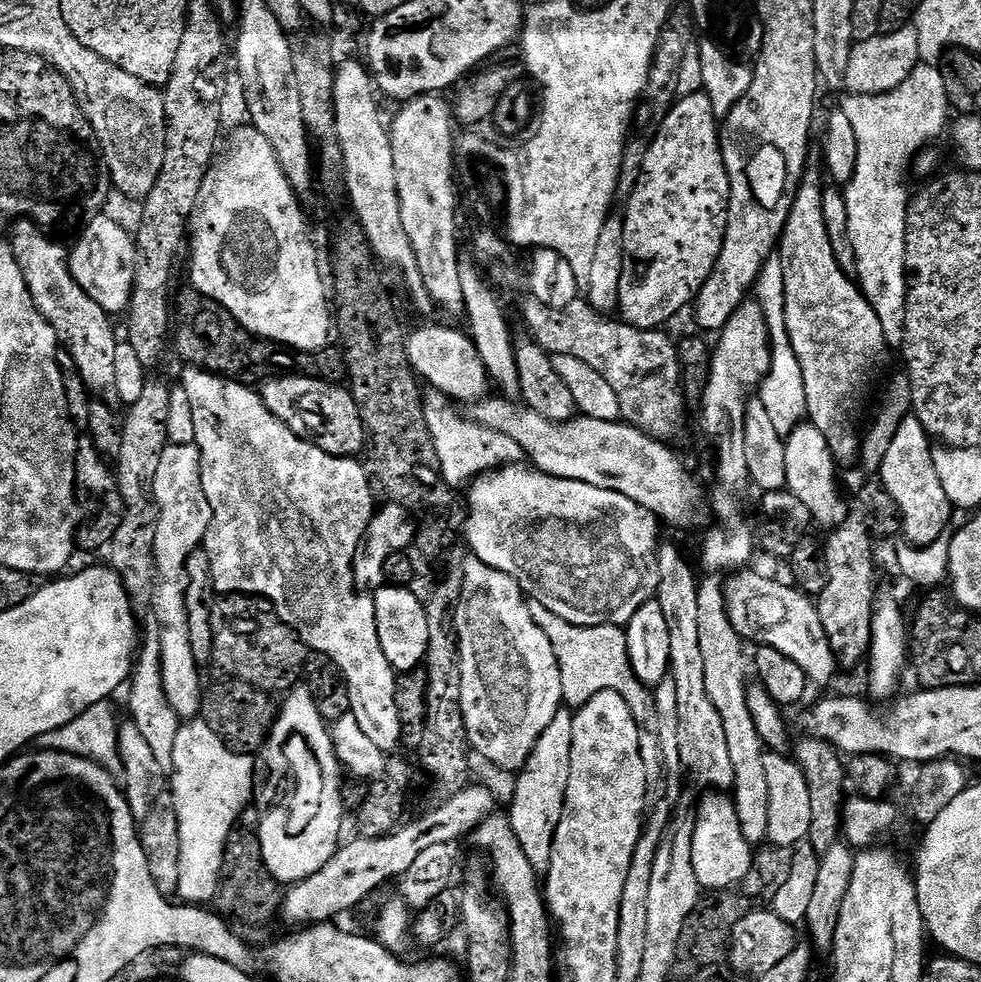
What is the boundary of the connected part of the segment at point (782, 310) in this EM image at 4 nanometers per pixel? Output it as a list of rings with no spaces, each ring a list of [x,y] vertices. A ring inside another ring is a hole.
[[[773,253],[762,266],[760,277],[756,280],[755,299],[766,314],[766,326],[772,343],[770,370],[758,385],[758,397],[766,406],[768,417],[778,434],[787,438],[798,425],[805,423],[808,407],[806,406],[806,382],[802,382],[802,366],[798,354],[794,354],[794,346],[790,346],[790,334],[786,330],[786,278],[782,270],[779,253]]]

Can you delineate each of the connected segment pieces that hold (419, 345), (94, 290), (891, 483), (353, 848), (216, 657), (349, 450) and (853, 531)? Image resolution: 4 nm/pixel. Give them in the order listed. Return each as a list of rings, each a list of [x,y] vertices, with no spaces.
[[[440,324],[420,328],[417,332],[409,331],[406,336],[408,361],[413,372],[429,389],[441,392],[453,402],[459,402],[459,400],[480,402],[489,395],[488,371],[471,336],[461,329],[460,332],[456,328],[443,328]]]
[[[101,214],[83,228],[78,239],[76,245],[71,245],[68,258],[73,278],[104,312],[112,316],[123,313],[130,303],[135,278],[136,242],[133,233],[127,232],[118,221],[111,220],[108,214]]]
[[[909,414],[898,426],[898,434],[894,434],[894,442],[890,442],[890,450],[878,473],[879,483],[883,484],[890,498],[894,498],[900,508],[903,539],[913,545],[937,543],[954,513],[954,505],[948,500],[942,478],[938,478],[933,451],[933,441],[922,422],[915,414]]]
[[[469,786],[460,793],[455,802],[433,807],[433,812],[410,821],[408,825],[405,823],[386,836],[379,836],[377,840],[355,838],[349,844],[348,841],[341,843],[334,858],[330,858],[330,862],[326,862],[326,866],[322,866],[318,874],[310,874],[310,878],[299,880],[283,893],[282,916],[296,924],[292,926],[311,926],[335,921],[335,916],[358,907],[375,888],[382,887],[387,880],[403,878],[406,870],[414,866],[414,861],[418,859],[418,854],[422,854],[422,850],[430,850],[430,846],[451,845],[451,840],[458,839],[464,828],[475,829],[484,819],[488,791],[484,786]]]
[[[224,594],[213,603],[211,663],[217,664],[225,672],[225,677],[241,680],[243,684],[261,688],[269,694],[284,694],[297,687],[298,677],[303,673],[309,655],[308,645],[302,643],[299,634],[293,628],[282,622],[282,618],[268,601],[239,594]]]
[[[299,374],[273,376],[259,389],[270,414],[277,416],[285,426],[303,440],[310,440],[331,456],[359,457],[366,448],[366,429],[362,414],[351,391],[339,384],[311,380]]]
[[[849,518],[839,528],[827,533],[828,540],[824,544],[826,554],[826,570],[828,581],[826,590],[822,590],[815,601],[818,618],[822,618],[822,630],[826,630],[826,638],[830,646],[836,651],[839,663],[852,668],[860,659],[865,659],[866,653],[872,646],[872,609],[876,592],[876,560],[872,557],[873,533],[863,519]]]

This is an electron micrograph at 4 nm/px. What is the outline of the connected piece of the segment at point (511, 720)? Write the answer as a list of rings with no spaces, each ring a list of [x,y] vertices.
[[[468,558],[462,567],[462,590],[456,607],[456,629],[460,639],[462,666],[462,714],[468,731],[471,751],[485,756],[492,764],[515,773],[530,758],[542,730],[554,722],[554,714],[564,704],[562,674],[550,638],[542,634],[542,626],[534,622],[528,609],[529,601],[510,574],[486,566],[486,562]]]

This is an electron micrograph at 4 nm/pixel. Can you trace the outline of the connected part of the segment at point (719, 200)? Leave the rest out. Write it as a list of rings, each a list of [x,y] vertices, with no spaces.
[[[696,90],[689,96],[681,95],[676,103],[668,109],[666,122],[658,130],[656,139],[652,141],[650,150],[644,159],[644,165],[640,171],[640,180],[632,195],[627,197],[628,213],[623,213],[624,221],[624,265],[622,266],[622,282],[620,283],[620,306],[619,315],[623,323],[635,328],[650,328],[653,330],[664,326],[667,320],[672,320],[684,307],[695,301],[696,295],[702,290],[706,278],[712,272],[712,267],[718,262],[718,254],[724,248],[724,231],[728,221],[728,203],[730,202],[730,178],[726,174],[724,159],[720,153],[720,130],[718,118],[712,113],[710,98],[702,90]]]

